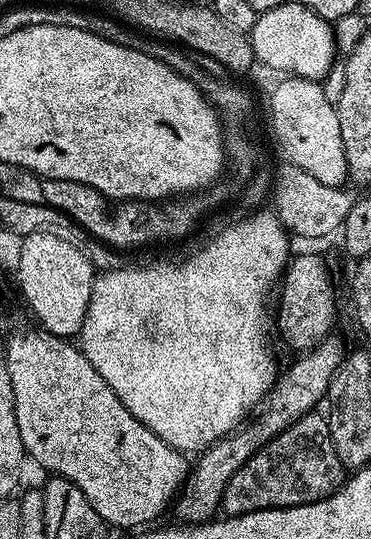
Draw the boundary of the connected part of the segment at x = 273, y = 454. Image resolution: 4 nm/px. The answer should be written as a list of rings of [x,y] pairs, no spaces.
[[[319,411],[306,413],[293,427],[281,431],[281,435],[261,447],[261,451],[229,479],[223,489],[221,509],[228,517],[240,517],[253,511],[317,503],[336,493],[344,480],[345,468],[334,450],[326,416]]]

